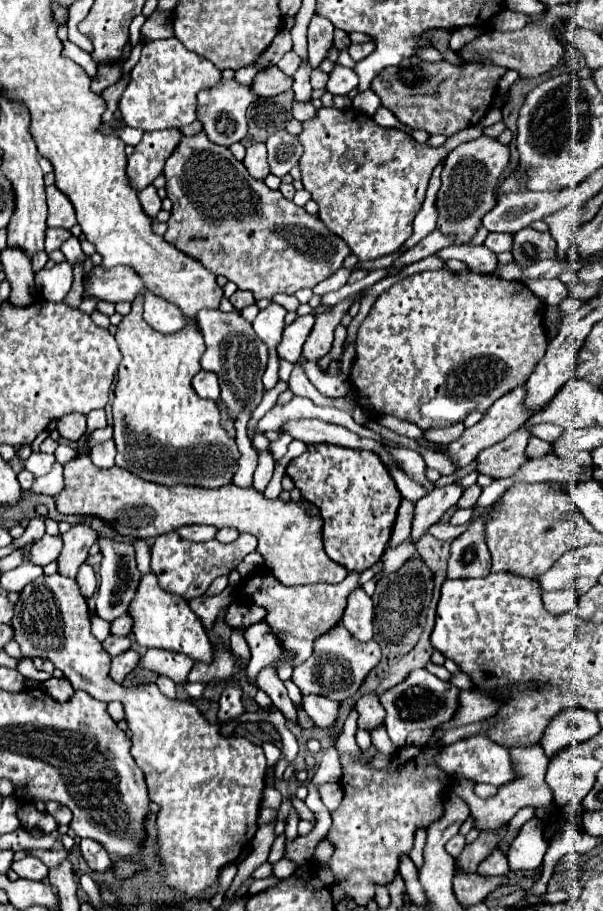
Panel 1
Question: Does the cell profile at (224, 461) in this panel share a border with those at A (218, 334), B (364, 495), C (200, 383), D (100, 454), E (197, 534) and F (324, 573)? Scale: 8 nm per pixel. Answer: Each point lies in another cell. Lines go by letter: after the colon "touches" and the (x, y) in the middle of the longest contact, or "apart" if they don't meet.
A: touches (203, 341)
B: apart
C: touches (195, 390)
D: touches (116, 450)
E: apart
F: touches (169, 484)

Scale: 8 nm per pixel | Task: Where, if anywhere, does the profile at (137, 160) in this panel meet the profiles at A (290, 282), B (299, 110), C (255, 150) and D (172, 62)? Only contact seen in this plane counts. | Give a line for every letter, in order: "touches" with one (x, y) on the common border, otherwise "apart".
A: touches (171, 154)
B: apart
C: apart
D: touches (161, 129)

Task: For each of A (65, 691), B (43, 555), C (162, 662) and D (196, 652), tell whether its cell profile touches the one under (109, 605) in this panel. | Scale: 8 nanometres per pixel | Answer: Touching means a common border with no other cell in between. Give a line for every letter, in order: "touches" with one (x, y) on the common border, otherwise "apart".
A: apart
B: apart
C: apart
D: touches (134, 593)

